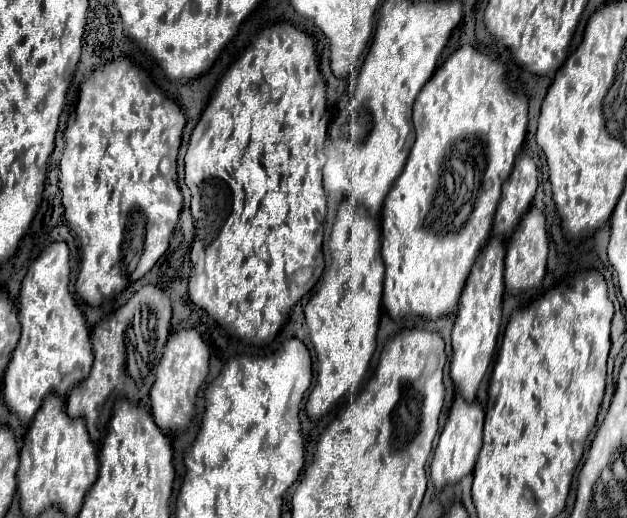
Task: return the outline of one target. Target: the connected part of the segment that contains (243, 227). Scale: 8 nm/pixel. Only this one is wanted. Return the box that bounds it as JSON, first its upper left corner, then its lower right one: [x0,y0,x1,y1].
[183,22,327,344]

